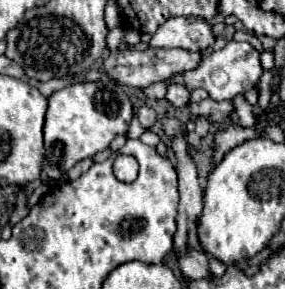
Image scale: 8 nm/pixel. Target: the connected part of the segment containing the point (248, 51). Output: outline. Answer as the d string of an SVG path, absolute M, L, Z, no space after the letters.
M229 41L223 49L213 51L205 61L201 61L201 65L197 69L185 71L183 79L191 89L203 87L209 91L209 97L215 101L225 101L225 99L233 99L239 93L245 93L249 89L253 89L259 83L263 69L259 65L259 51L255 47L251 47L247 41L239 43L239 41Z

